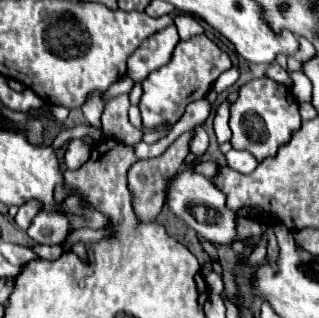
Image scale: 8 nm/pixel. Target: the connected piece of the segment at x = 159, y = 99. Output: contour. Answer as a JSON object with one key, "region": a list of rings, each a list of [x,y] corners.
{"region":[[[194,35],[188,41],[180,41],[174,49],[172,61],[164,65],[164,69],[158,69],[142,83],[142,97],[140,97],[140,113],[146,129],[162,127],[164,123],[174,125],[188,103],[196,99],[204,99],[206,93],[212,89],[214,81],[222,71],[226,71],[232,65],[228,53],[224,53],[212,39],[206,35]]]}

